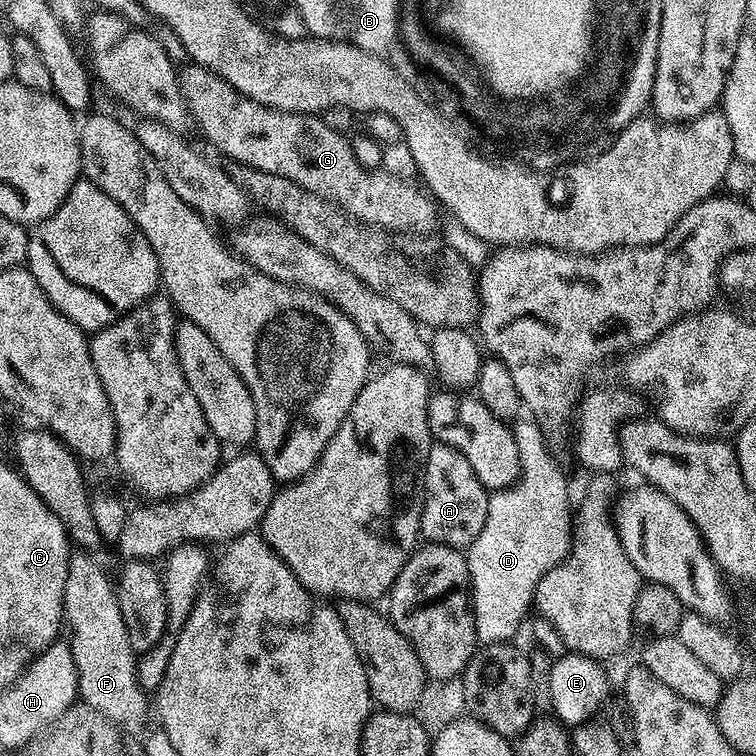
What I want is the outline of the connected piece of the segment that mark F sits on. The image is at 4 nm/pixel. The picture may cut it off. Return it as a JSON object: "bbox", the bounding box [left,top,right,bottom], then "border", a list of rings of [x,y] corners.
{"bbox":[64,550,150,726],"border":[[[84,550],[69,555],[64,591],[64,619],[67,631],[72,631],[70,643],[78,678],[76,690],[79,699],[98,714],[113,724],[129,726],[147,714],[150,696],[139,684],[138,656],[130,646],[126,622],[122,622],[113,577],[108,577],[88,556]]]}

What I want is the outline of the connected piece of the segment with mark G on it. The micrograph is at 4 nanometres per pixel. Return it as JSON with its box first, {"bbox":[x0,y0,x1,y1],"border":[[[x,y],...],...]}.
{"bbox":[178,63,441,233],"border":[[[189,63],[179,69],[178,75],[189,117],[229,161],[290,179],[344,208],[354,218],[386,232],[435,233],[441,212],[437,201],[423,187],[415,188],[415,183],[407,179],[362,167],[354,156],[351,139],[343,132],[330,130],[319,115],[283,112],[254,102],[201,64]]]}

